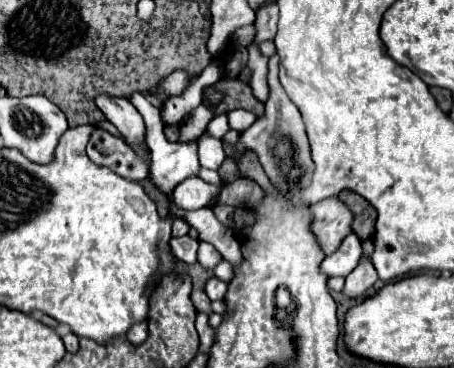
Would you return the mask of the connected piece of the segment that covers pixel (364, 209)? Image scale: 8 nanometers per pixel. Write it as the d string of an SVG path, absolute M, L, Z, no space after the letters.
M341 191L339 199L355 215L355 219L353 219L353 231L359 235L359 239L369 239L375 233L377 209L369 201L365 201L365 197L361 197L361 195L353 193L353 191Z

